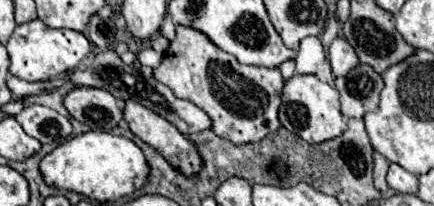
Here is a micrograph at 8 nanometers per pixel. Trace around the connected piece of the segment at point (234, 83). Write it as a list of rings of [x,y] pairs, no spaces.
[[[176,26],[176,38],[170,42],[154,78],[168,86],[178,98],[190,100],[212,118],[212,130],[234,144],[258,142],[280,128],[278,106],[284,86],[278,68],[240,64],[232,54],[220,50],[204,32],[190,26]]]

